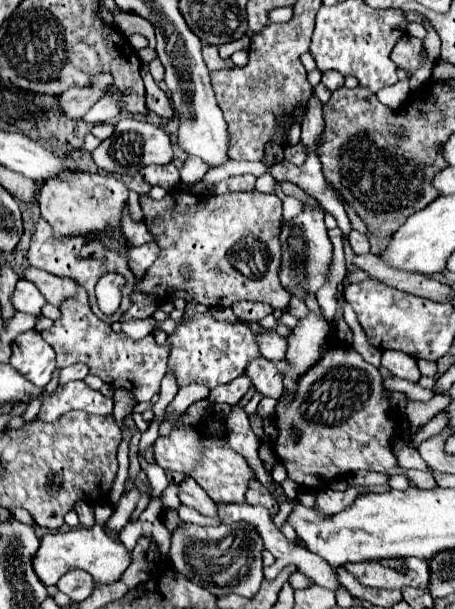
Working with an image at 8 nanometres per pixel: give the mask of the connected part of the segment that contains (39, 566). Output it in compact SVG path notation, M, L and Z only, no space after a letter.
M95 505L94 510L97 510L99 514L99 522L95 523L92 529L72 529L66 533L46 533L44 535L44 539L40 541L40 549L34 555L34 571L44 585L54 585L64 573L68 573L72 569L82 569L82 571L90 573L92 579L96 579L96 583L102 583L102 585L116 583L124 575L126 567L132 563L130 551L120 541L108 537L103 529L103 524L113 509L110 505Z

